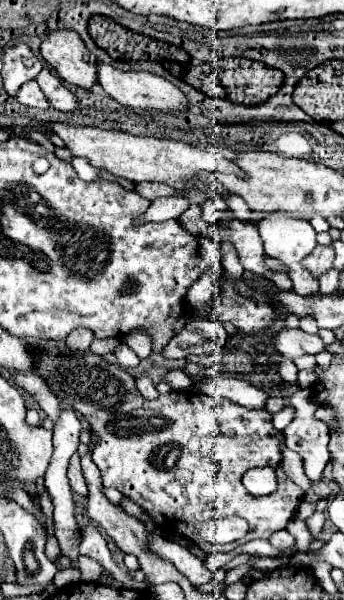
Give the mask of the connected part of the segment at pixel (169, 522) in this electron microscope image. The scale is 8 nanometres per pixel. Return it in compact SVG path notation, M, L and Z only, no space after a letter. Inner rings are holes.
M40 340L38 344L40 348L60 348L60 356L50 356L48 360L42 360L36 370L54 390L54 394L64 402L64 406L78 410L86 418L90 428L100 436L100 444L96 444L96 448L92 450L92 460L102 474L102 484L108 488L116 488L124 496L132 498L142 510L148 512L148 516L160 530L176 532L204 552L210 552L212 544L208 544L200 534L200 528L210 520L240 516L248 522L250 538L254 540L270 538L274 532L284 530L286 524L296 516L298 504L304 498L304 490L280 470L280 444L284 442L284 436L272 426L270 412L248 410L224 398L212 398L208 394L198 394L192 390L162 394L158 400L148 404L136 390L136 380L120 366L110 366L100 356L90 352L66 354L64 342L54 344L52 340ZM256 466L276 468L278 490L274 494L252 496L244 488L244 472Z

